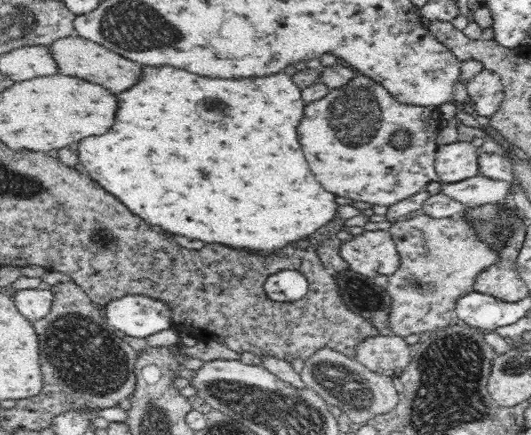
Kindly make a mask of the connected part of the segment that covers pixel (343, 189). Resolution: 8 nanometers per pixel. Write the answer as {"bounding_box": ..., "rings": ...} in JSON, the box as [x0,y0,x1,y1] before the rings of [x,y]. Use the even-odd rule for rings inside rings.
{"bounding_box":[299,74,442,205],"rings":[[[357,74],[344,86],[330,89],[329,93],[305,105],[305,117],[299,125],[299,143],[305,151],[305,159],[311,165],[317,181],[339,197],[349,197],[353,201],[363,201],[371,205],[395,205],[425,188],[431,181],[438,181],[434,168],[435,154],[438,148],[439,123],[442,120],[437,106],[412,106],[397,102],[385,87],[370,77]],[[395,131],[408,131],[408,146],[397,148],[391,144]]]}

